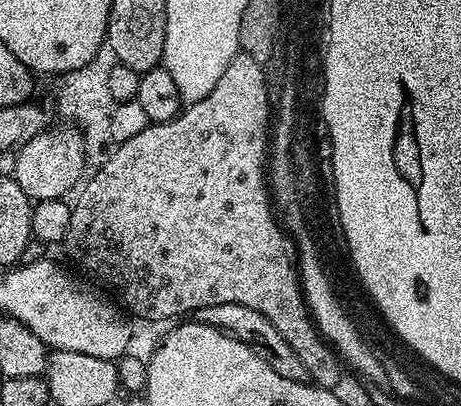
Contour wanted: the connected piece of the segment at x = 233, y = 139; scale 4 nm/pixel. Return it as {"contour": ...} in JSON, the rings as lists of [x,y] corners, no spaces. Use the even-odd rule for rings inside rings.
{"contour":[[[229,72],[225,76],[225,80],[221,82],[221,86],[215,90],[215,94],[209,92],[209,96],[205,96],[205,100],[190,103],[186,108],[180,110],[179,115],[173,120],[152,122],[144,130],[137,132],[137,136],[118,143],[114,147],[115,151],[100,164],[99,171],[91,179],[88,177],[82,183],[83,195],[71,206],[71,219],[65,247],[67,246],[68,252],[89,273],[104,278],[123,297],[122,305],[132,315],[135,313],[137,317],[144,318],[147,322],[163,322],[166,318],[179,320],[184,316],[194,315],[201,308],[209,308],[213,304],[245,304],[245,308],[253,308],[253,312],[261,312],[261,316],[265,316],[265,320],[269,320],[269,324],[273,324],[273,328],[277,328],[277,332],[281,332],[281,336],[285,336],[289,348],[293,348],[293,352],[297,352],[301,364],[305,364],[308,379],[314,385],[323,387],[324,390],[335,390],[338,387],[338,382],[343,378],[344,363],[332,345],[320,333],[315,319],[312,318],[309,303],[304,295],[304,283],[301,281],[301,270],[297,265],[297,254],[296,251],[295,254],[291,251],[292,239],[288,237],[284,227],[277,219],[267,212],[267,205],[264,202],[262,185],[265,178],[260,169],[260,158],[262,157],[262,148],[268,142],[269,132],[269,119],[263,115],[264,101],[263,86],[259,86],[259,82],[257,82],[257,86],[253,86],[253,82],[249,82],[247,78],[237,78],[235,72]],[[227,88],[237,88],[237,92],[243,92],[243,94],[231,94],[231,92],[227,92]]]}

